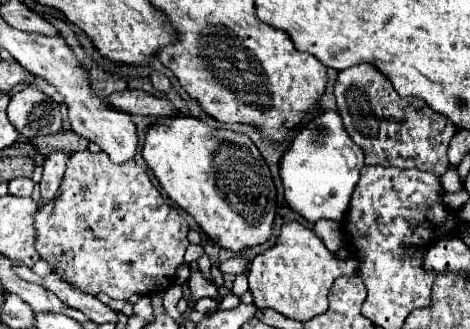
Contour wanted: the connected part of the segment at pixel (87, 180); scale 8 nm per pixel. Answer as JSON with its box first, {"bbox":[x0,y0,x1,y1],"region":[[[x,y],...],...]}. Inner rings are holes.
{"bbox":[34,150,190,300],"region":[[[90,150],[70,156],[60,186],[60,196],[38,210],[34,226],[36,250],[42,260],[50,262],[58,274],[76,284],[82,292],[104,292],[116,300],[128,300],[132,294],[154,294],[170,288],[174,284],[176,268],[182,264],[184,252],[190,244],[186,238],[190,230],[188,222],[162,198],[142,166],[138,166],[134,160],[114,164],[108,154],[94,154]]]}

